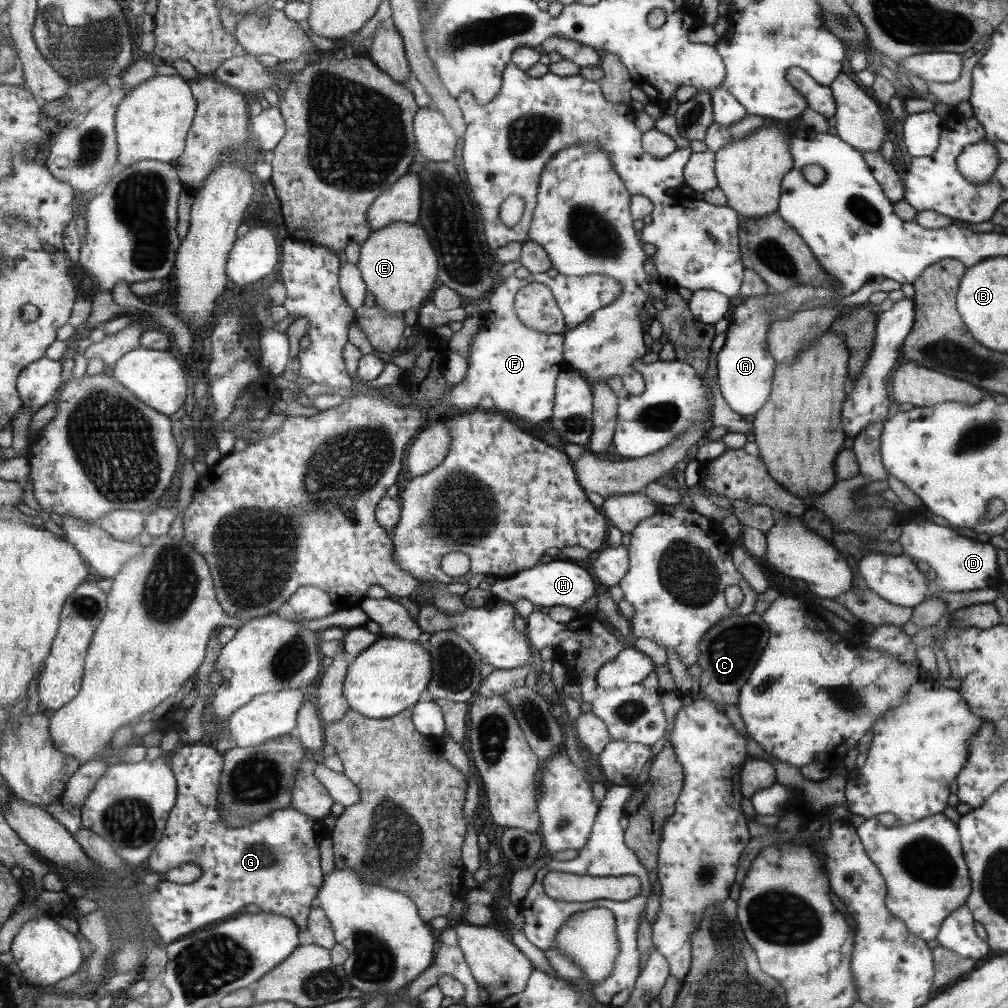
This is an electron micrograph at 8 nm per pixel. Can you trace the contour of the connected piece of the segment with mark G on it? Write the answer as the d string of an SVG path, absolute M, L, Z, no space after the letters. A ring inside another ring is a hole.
M203 741L195 744L182 744L173 752L170 765L178 780L178 799L165 829L163 840L148 858L145 868L150 872L165 874L184 864L198 864L202 869L201 878L193 884L177 884L163 880L157 889L147 897L150 921L156 930L156 940L160 945L184 939L191 932L205 928L207 924L223 922L233 918L231 914L243 912L247 904L259 906L259 910L269 914L282 914L292 918L300 930L308 930L310 914L317 903L324 885L320 844L323 839L332 836L323 824L297 808L277 810L258 821L249 821L234 827L224 817L219 804L221 779L224 776L224 755L214 744Z

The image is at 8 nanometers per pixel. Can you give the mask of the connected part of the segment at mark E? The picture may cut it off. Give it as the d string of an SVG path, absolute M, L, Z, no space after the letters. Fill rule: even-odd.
M396 222L383 230L373 232L363 244L358 267L362 270L369 292L387 312L403 312L412 316L422 308L437 289L439 260L429 242L427 232L410 222Z

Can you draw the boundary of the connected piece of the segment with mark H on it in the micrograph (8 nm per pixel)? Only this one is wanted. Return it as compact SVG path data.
M552 560L547 564L533 566L529 570L521 570L511 578L497 579L491 588L491 592L494 598L505 603L515 604L521 599L527 599L533 602L533 605L566 606L577 610L583 600L594 596L595 584L583 568L569 564L569 560L567 562L565 560Z

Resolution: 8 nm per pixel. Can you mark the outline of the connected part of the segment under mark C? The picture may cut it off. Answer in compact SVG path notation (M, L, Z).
M755 612L729 615L709 626L697 645L699 656L695 665L701 669L697 676L699 695L726 705L737 702L739 689L747 682L750 672L760 658L769 633L763 619Z

